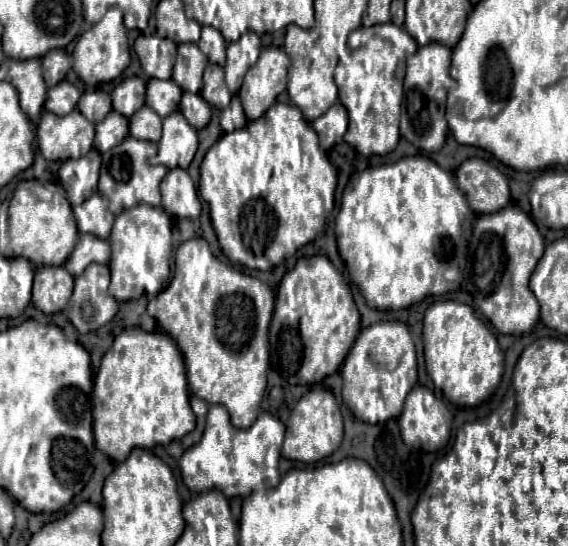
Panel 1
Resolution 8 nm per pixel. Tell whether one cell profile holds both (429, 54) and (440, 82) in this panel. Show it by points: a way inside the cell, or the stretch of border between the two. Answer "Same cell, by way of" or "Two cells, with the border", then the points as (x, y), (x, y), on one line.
Same cell, by way of (438, 58)

